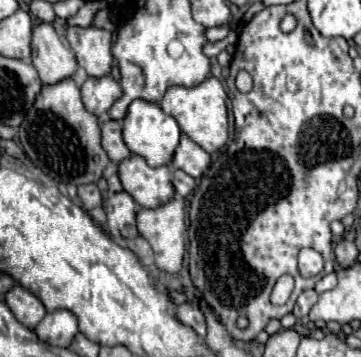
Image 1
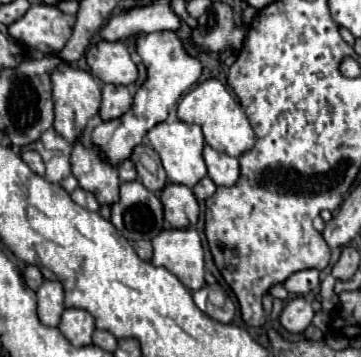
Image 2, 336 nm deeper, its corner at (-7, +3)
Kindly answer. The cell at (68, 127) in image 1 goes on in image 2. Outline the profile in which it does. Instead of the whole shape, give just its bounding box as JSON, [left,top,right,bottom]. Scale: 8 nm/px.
[71,142,119,206]

